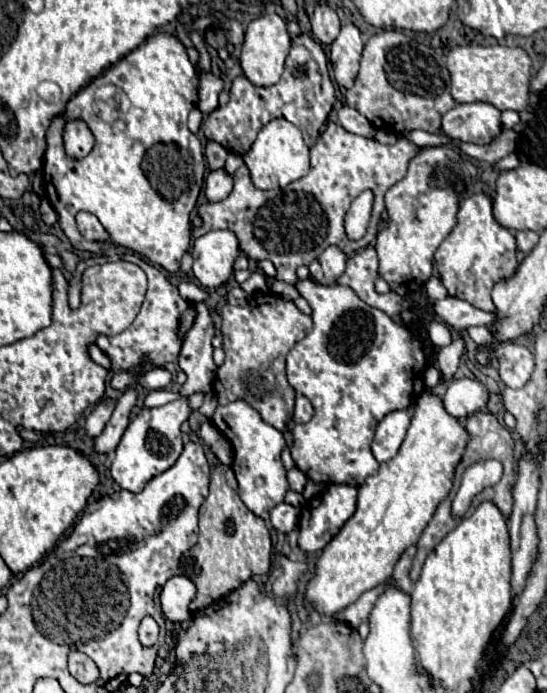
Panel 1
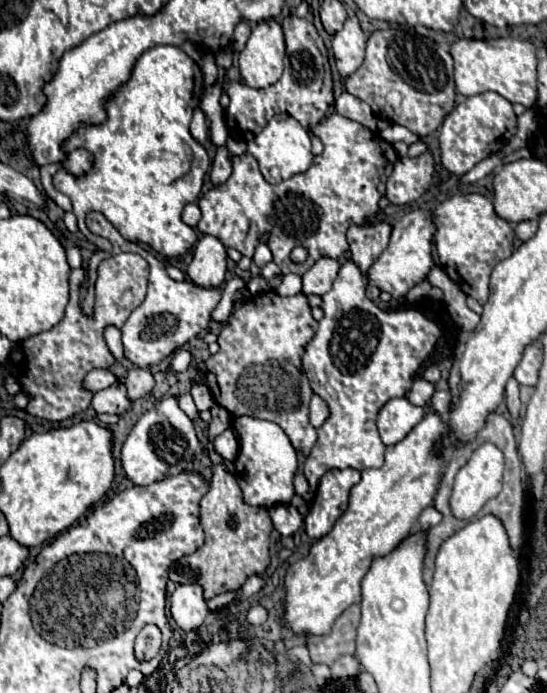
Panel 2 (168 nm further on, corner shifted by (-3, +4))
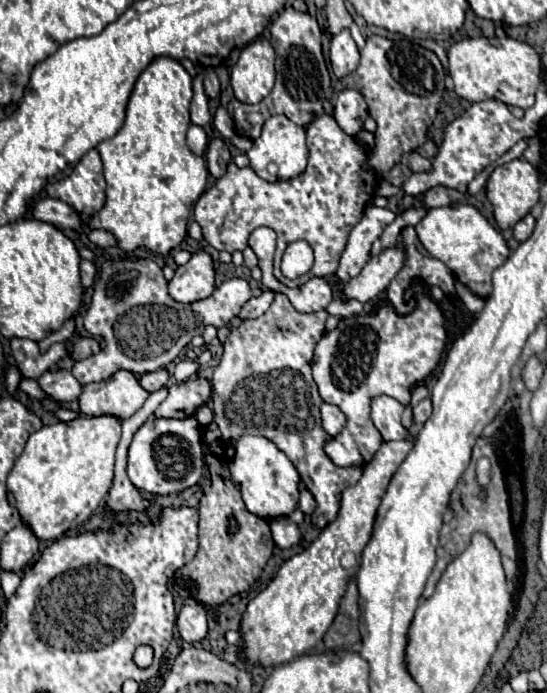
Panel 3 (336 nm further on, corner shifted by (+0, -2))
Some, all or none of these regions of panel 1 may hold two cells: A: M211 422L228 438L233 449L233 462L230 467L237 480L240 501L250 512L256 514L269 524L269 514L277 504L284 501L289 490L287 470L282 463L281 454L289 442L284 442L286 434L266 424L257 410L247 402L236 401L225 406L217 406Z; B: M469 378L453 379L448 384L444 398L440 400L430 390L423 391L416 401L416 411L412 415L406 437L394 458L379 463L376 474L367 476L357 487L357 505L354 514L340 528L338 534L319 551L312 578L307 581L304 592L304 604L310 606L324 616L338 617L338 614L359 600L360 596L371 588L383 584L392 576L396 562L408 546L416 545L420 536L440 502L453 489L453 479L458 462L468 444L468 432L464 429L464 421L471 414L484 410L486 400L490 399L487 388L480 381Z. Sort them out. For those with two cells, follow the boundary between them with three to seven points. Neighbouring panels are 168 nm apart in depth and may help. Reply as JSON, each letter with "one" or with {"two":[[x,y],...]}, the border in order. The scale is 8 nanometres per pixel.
{"A":"one","B":{"two":[[441,400],[443,407],[452,416],[463,422]]}}

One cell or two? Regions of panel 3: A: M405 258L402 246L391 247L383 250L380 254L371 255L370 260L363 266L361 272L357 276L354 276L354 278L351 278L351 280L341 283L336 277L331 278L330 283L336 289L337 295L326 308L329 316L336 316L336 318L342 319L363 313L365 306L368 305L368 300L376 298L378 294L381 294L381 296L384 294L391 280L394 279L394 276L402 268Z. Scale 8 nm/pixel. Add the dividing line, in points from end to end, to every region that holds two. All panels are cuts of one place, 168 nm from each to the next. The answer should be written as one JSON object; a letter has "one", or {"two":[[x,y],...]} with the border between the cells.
{"A":{"two":[[337,295],[343,298],[357,299],[364,306]]}}

